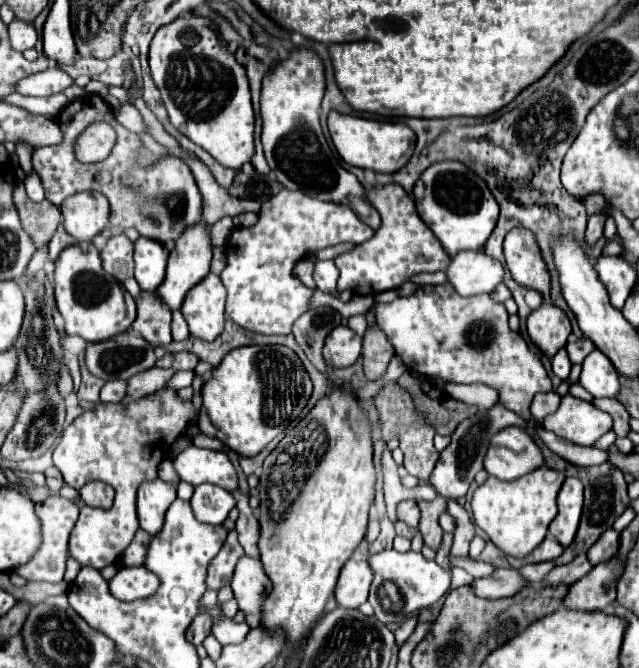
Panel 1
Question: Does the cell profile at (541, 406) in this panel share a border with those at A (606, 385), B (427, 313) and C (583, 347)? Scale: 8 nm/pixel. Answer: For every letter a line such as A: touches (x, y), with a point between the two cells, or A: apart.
A: apart
B: touches (533, 399)
C: apart

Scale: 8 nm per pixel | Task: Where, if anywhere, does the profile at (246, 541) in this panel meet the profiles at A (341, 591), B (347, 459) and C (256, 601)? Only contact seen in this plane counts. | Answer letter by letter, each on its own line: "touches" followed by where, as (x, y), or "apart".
A: apart
B: touches (259, 535)
C: touches (252, 558)

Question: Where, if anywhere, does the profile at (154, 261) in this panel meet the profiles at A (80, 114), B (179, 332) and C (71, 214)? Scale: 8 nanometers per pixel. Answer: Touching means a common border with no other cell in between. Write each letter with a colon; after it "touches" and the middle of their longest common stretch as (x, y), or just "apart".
A: touches (152, 239)
B: apart
C: apart

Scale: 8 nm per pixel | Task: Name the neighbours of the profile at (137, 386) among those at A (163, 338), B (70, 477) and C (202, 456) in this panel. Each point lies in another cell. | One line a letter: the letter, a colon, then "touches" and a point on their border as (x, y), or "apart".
A: apart
B: touches (146, 394)
C: apart

